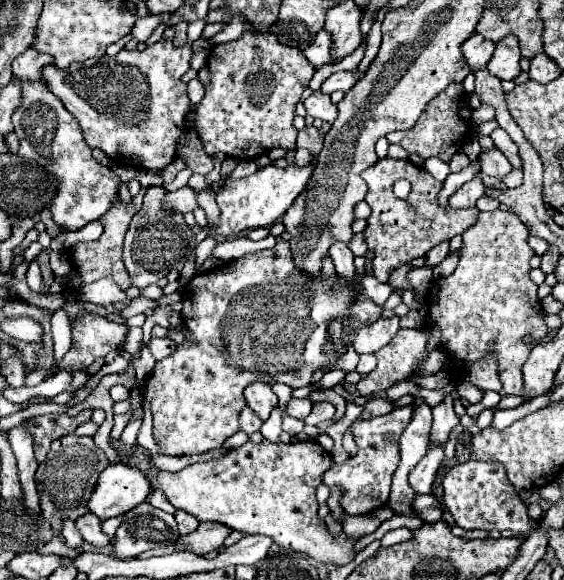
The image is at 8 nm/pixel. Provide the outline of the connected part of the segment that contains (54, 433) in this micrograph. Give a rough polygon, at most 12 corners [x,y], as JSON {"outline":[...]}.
{"outline":[[91,409],[75,417],[41,415],[27,421],[35,435],[35,459],[45,461],[51,443],[71,435]]}

